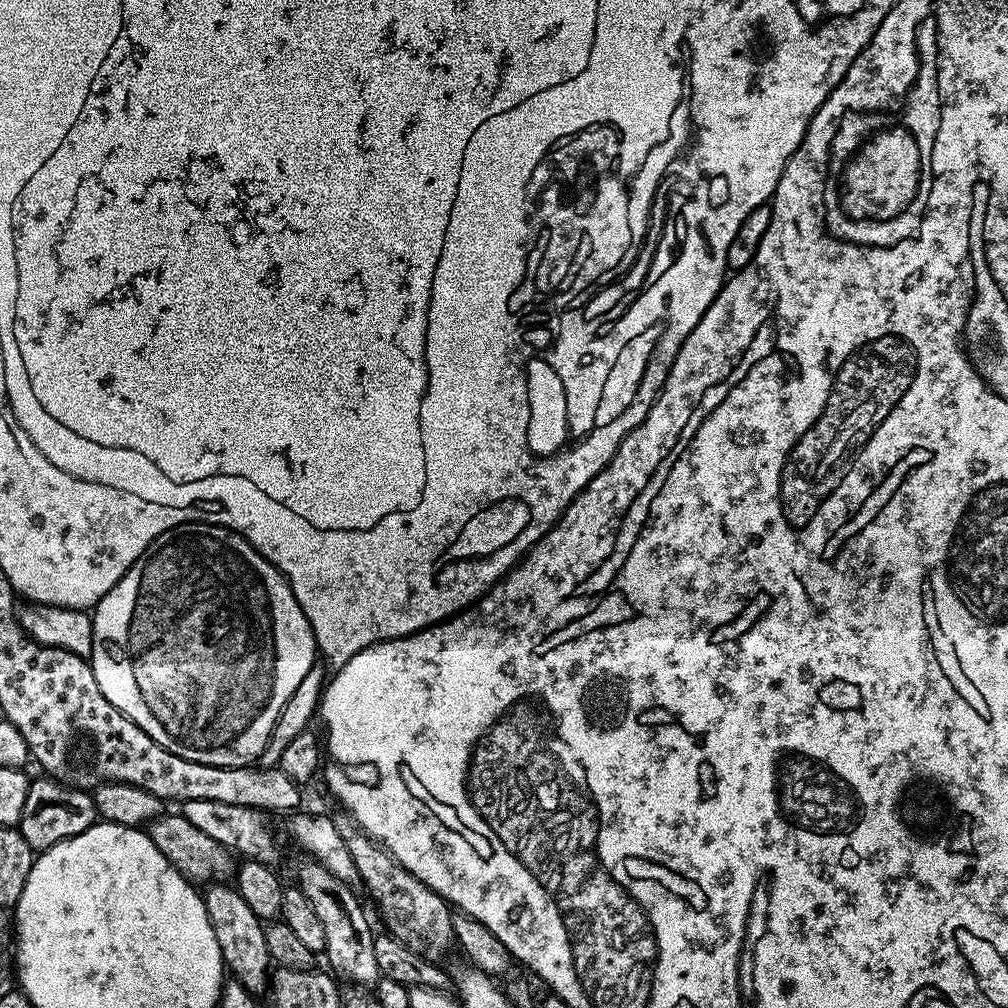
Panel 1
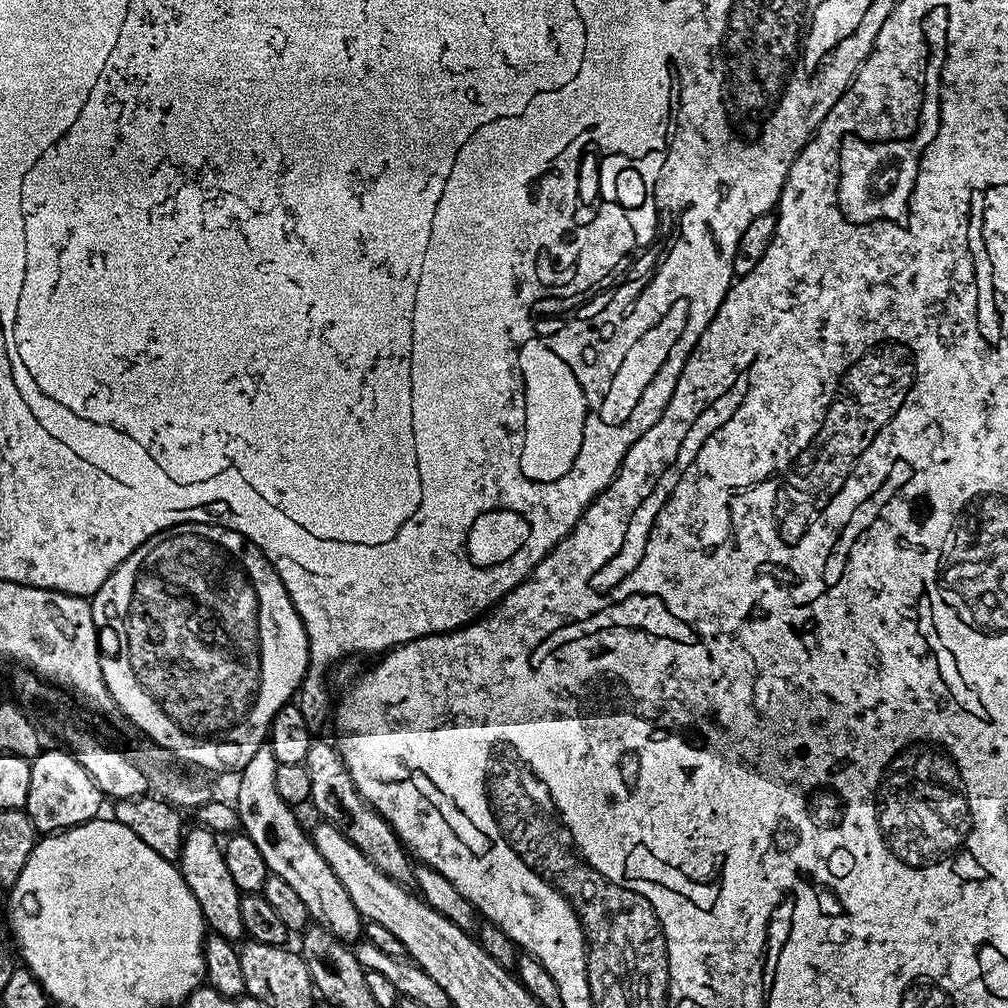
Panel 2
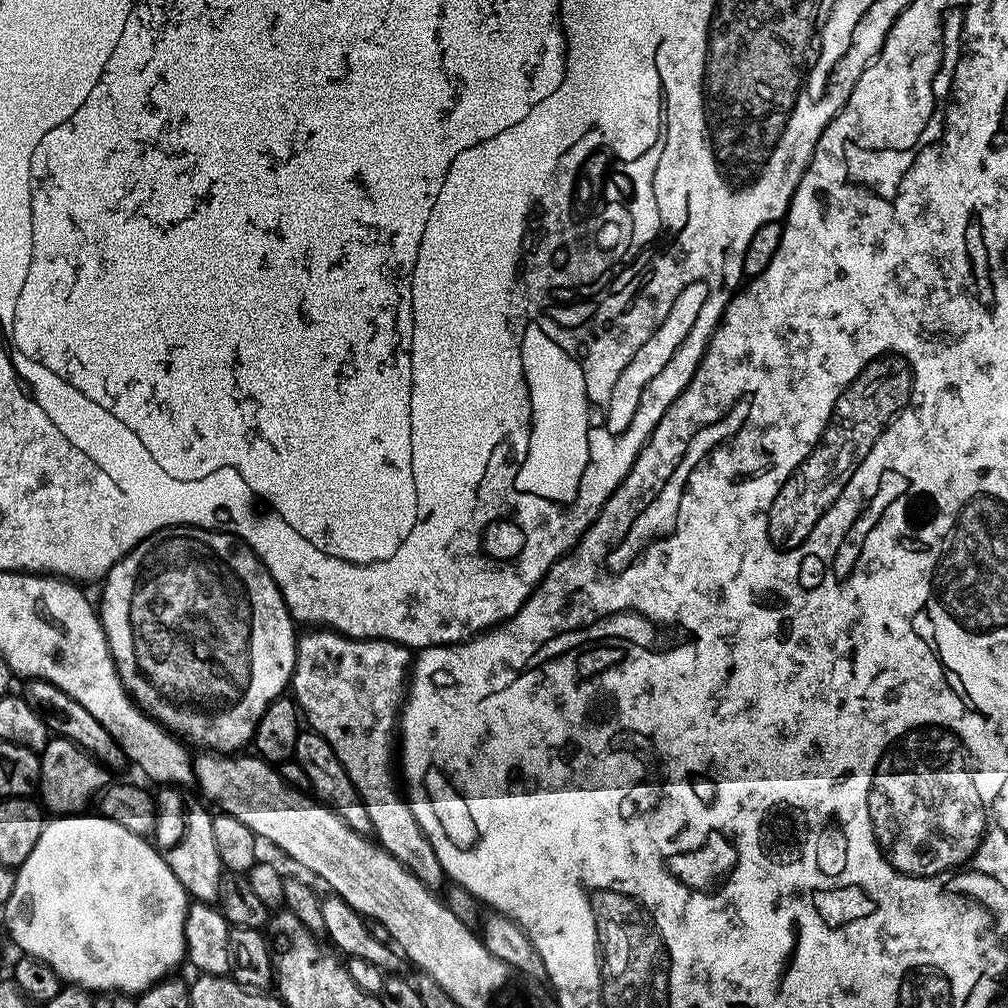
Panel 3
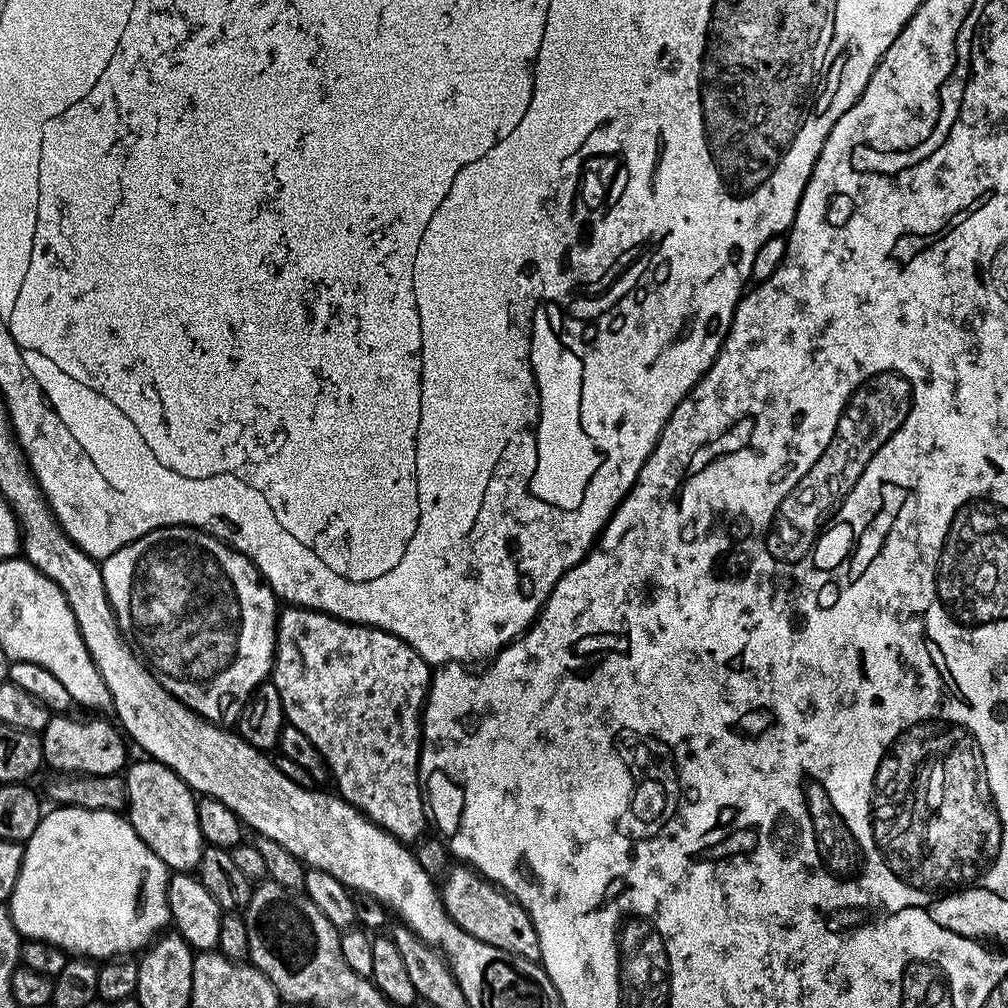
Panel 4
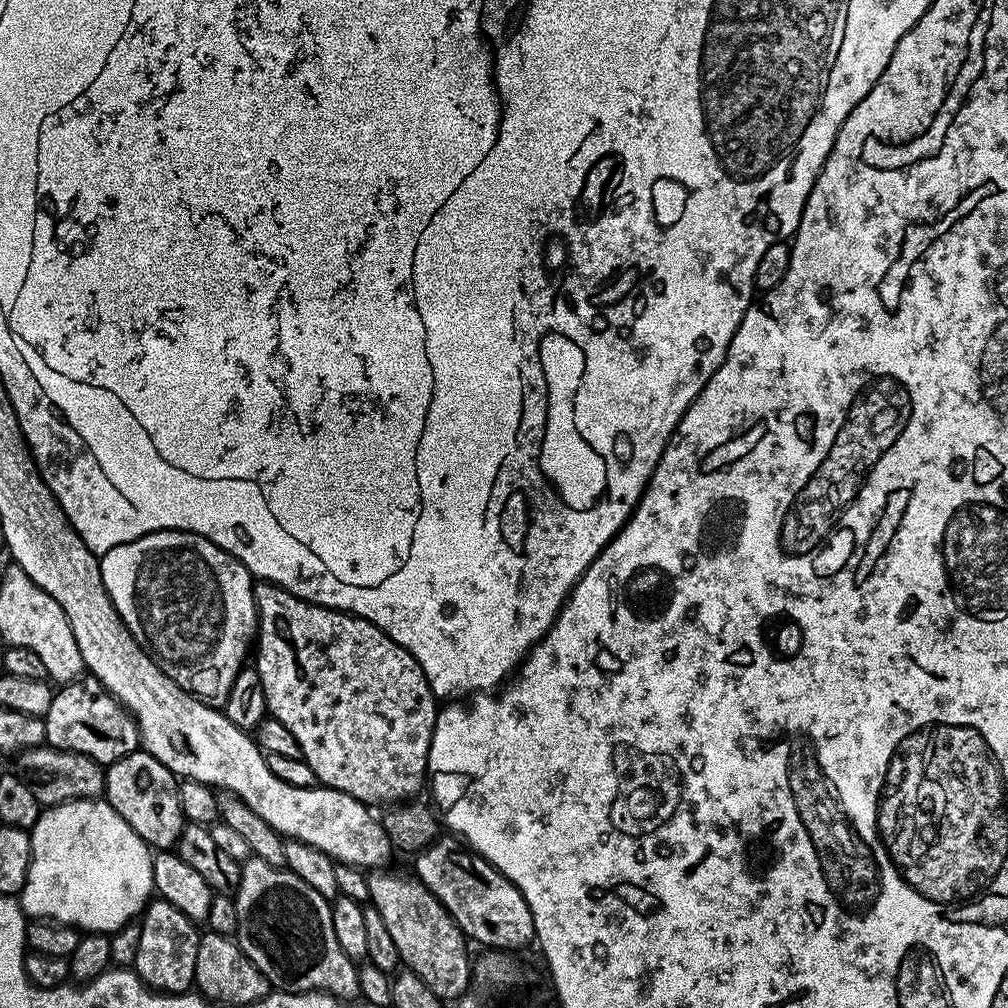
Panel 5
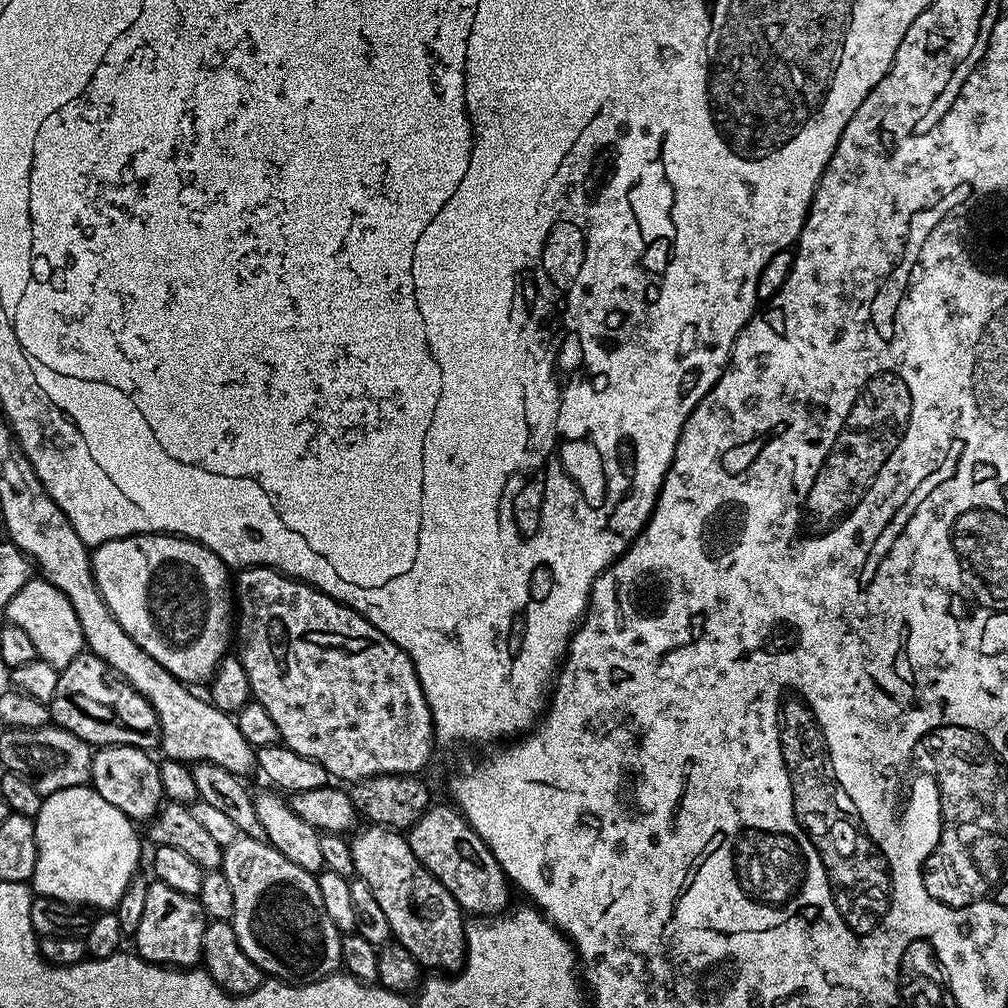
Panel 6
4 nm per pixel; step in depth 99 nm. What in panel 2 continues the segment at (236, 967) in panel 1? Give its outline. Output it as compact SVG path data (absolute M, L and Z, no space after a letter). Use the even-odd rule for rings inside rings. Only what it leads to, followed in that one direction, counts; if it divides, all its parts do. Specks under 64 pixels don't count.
M189 827L184 837L184 845L180 848L178 867L190 894L200 907L204 923L215 935L236 942L244 936L242 914L240 913L240 897L238 886L234 886L234 878L230 878L230 870L226 870L226 862L221 845L216 844L217 837L207 828Z

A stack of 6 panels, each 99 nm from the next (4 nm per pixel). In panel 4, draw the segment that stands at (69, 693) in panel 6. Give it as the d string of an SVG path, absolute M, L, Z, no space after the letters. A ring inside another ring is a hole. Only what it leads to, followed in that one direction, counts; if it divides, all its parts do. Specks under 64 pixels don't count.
M76 714L53 715L42 733L44 764L52 767L51 771L56 774L114 776L123 773L130 760L128 757L129 745L126 743L125 737L118 731L117 725L111 719L109 720L79 720Z

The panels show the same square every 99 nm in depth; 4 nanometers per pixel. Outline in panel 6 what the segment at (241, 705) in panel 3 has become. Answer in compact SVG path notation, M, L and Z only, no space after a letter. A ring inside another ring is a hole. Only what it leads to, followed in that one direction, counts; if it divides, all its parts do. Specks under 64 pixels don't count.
M171 534L127 536L121 540L97 544L91 553L91 558L92 573L97 586L100 587L102 598L106 602L106 606L110 606L114 618L118 618L118 622L126 630L126 634L130 634L130 638L134 638L134 642L138 642L138 646L142 646L142 650L146 650L146 654L150 654L150 658L154 658L154 662L161 664L176 680L189 686L197 686L196 684L202 683L203 680L204 683L211 681L220 660L229 651L230 641L234 636L234 592L230 587L230 576L228 580L229 565L220 560L218 554L214 554L211 548L200 543L199 540L185 540L183 536Z

